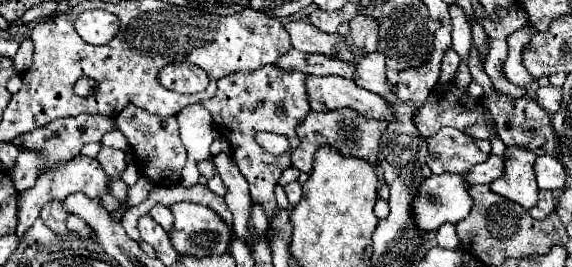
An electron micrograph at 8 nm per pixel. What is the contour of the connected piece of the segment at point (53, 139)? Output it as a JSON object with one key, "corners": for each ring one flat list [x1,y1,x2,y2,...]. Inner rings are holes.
{"corners":[[77,115,77,117,65,117,65,119,57,119,49,125,43,125,41,129,35,129,31,133,27,133,25,137,25,145,27,149,37,149,45,159,47,159,47,169,53,167,53,163,57,161,67,161,71,157,75,157,81,147,85,143,91,141,101,141,101,137,107,131,115,129,115,119,113,117,101,117,101,115]]}

